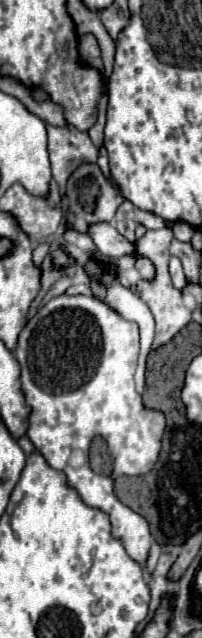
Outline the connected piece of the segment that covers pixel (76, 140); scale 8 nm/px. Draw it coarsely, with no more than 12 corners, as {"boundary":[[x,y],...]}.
{"boundary":[[49,131],[51,171],[61,191],[79,161],[97,161],[87,131]]}

